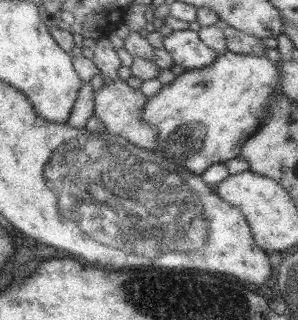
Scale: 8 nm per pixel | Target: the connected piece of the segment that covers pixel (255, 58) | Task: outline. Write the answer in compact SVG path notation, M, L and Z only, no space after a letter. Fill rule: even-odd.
M228 50L218 54L212 65L186 70L176 76L174 82L163 84L155 95L148 98L146 107L142 106L142 119L156 128L157 149L168 161L201 176L212 165L240 156L244 143L268 116L268 103L280 92L279 84L280 63L271 61L266 55L244 55Z

